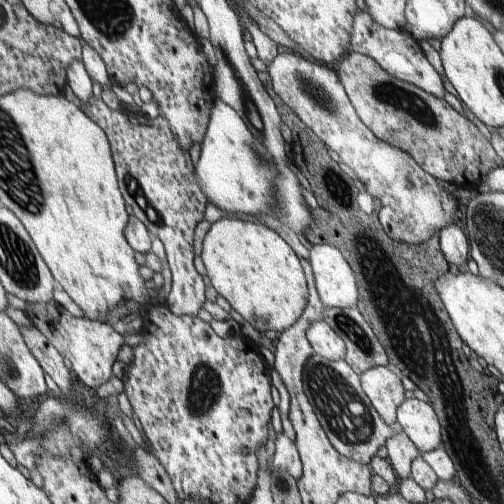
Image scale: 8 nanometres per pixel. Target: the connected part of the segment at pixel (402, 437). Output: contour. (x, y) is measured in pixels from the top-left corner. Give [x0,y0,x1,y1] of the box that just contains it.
[386,430,421,480]

